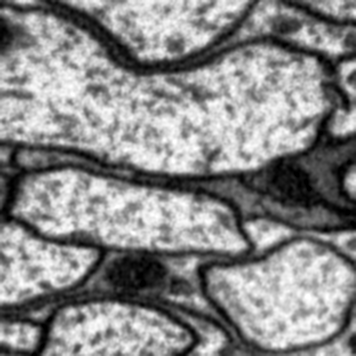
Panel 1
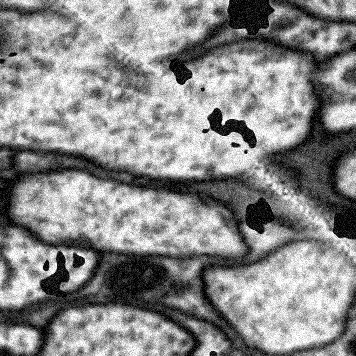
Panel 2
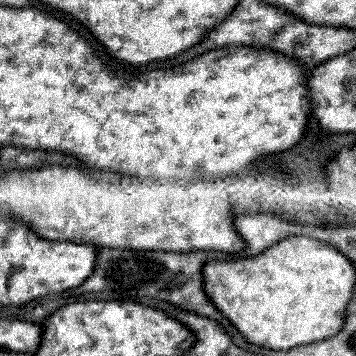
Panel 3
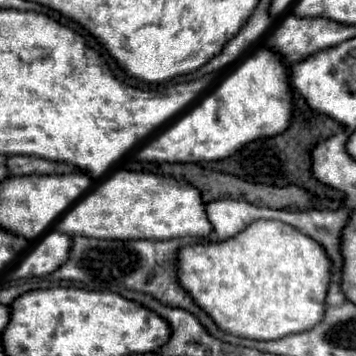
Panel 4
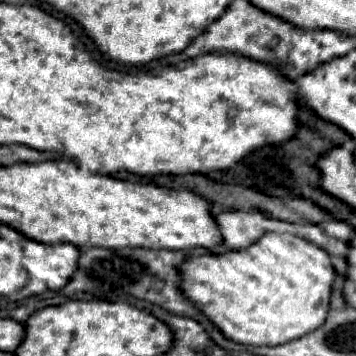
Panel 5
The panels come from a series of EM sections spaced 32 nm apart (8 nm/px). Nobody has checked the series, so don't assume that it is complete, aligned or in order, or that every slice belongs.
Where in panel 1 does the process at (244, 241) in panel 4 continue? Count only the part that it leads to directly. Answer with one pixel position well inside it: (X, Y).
(299, 296)

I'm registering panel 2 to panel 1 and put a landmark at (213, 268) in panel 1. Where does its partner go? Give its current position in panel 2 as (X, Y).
(217, 272)

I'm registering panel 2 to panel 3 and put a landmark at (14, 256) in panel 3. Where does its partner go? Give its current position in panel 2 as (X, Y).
(11, 260)

